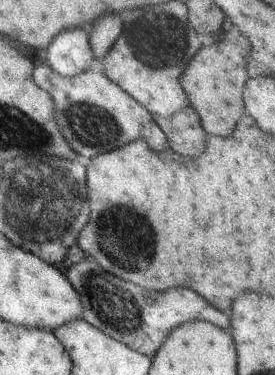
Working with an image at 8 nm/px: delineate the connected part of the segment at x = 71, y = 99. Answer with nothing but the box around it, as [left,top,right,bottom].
[34,64,166,159]

